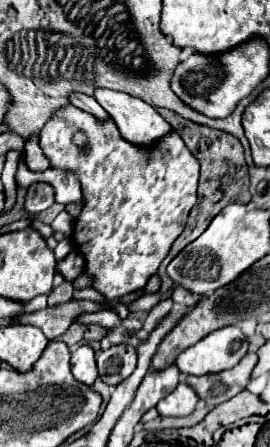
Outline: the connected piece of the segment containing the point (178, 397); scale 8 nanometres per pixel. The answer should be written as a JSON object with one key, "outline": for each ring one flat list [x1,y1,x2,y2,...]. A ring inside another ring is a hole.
{"outline":[[180,383,170,395,160,399,156,409,160,415,166,415,166,417,184,417,194,411,196,403,198,403,196,393,186,383]]}

